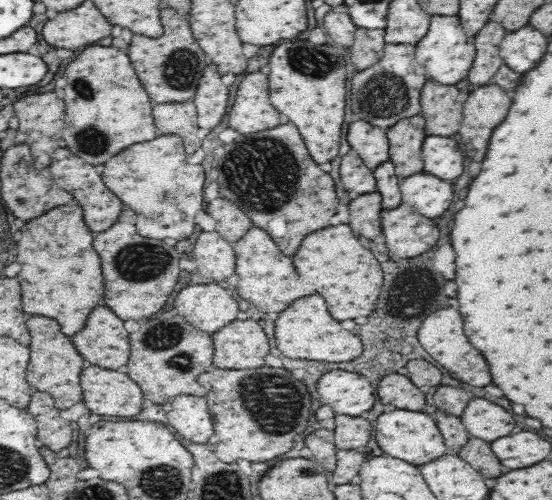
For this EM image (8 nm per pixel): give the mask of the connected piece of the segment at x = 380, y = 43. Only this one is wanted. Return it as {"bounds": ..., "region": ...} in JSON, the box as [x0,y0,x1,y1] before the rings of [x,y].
{"bounds":[350,29,385,70],"region":[[[363,29],[355,32],[354,44],[350,47],[350,60],[356,70],[374,66],[382,59],[385,50],[385,29]]]}

